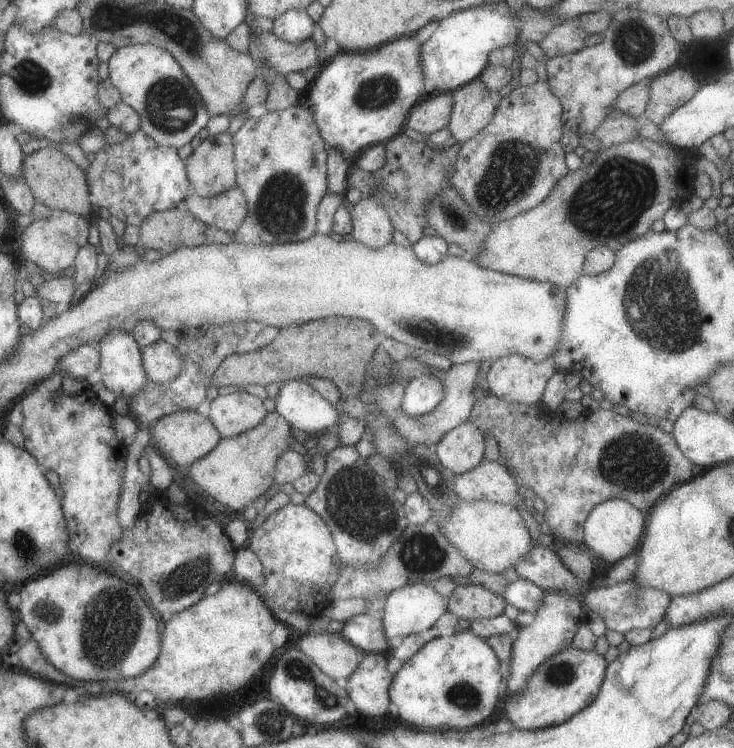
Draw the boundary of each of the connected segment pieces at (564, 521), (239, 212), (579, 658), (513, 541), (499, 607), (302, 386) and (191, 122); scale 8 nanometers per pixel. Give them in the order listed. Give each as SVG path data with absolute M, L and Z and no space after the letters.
M485 393L485 396L476 400L470 421L480 428L484 435L496 440L499 460L507 464L519 489L522 491L530 488L543 500L543 521L550 527L550 534L555 541L566 540L569 544L582 544L584 520L595 505L604 500L623 498L647 517L651 508L668 491L687 482L699 470L683 456L671 433L649 424L637 424L630 416L617 414L611 409L584 411L579 413L577 418L569 420L543 403L523 406L499 400L498 396Z
M238 184L231 190L211 198L191 194L182 207L208 226L216 226L220 230L235 234L239 232L250 211L246 193Z
M571 646L552 654L530 676L529 682L518 695L506 697L501 714L520 731L544 729L569 720L595 700L601 686L607 663L593 651L582 651Z
M463 499L448 521L432 519L443 529L447 538L476 566L487 573L501 573L514 568L530 550L531 538L523 524L523 518L511 505L491 501L469 502Z
M472 582L458 585L448 599L448 610L455 618L473 622L477 619L496 617L503 612L504 598L483 585Z
M293 379L282 384L275 398L279 411L297 430L315 437L321 430L333 431L338 427L341 411L311 383Z
M145 43L129 45L116 49L108 63L109 78L122 94L122 100L139 111L142 118L142 129L164 147L177 147L189 144L211 120L212 115L204 98L185 72L182 64L167 49L156 44Z

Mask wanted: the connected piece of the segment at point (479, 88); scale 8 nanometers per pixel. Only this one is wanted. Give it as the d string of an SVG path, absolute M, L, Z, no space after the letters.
M481 79L463 85L455 91L455 106L448 129L456 142L464 145L491 122L497 110L499 94L487 90Z

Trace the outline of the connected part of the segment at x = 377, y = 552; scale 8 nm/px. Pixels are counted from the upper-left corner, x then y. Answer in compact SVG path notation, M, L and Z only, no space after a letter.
M356 444L343 445L333 449L325 458L326 470L322 474L321 482L312 495L305 498L305 503L315 512L318 512L331 528L342 562L347 565L362 563L369 567L378 567L384 556L390 552L394 544L410 525L406 515L406 505L401 504L393 489L388 488L385 482L369 466L366 458L359 454Z

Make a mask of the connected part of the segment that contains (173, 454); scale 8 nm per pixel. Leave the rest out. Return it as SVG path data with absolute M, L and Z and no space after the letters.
M179 411L159 419L153 426L153 446L171 466L182 471L207 456L222 442L222 433L209 417L197 411Z

